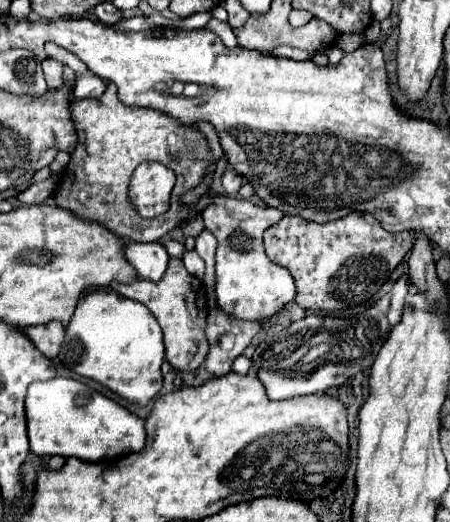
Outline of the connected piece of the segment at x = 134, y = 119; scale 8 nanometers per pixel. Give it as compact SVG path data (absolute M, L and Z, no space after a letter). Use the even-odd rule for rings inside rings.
M113 83L107 85L107 91L101 99L73 99L71 119L77 127L79 143L55 189L55 203L59 207L71 209L83 219L93 219L101 225L109 225L127 241L151 243L159 241L173 227L181 225L193 213L193 209L197 209L197 213L203 213L203 209L211 205L213 197L209 193L201 195L195 205L181 203L181 195L201 185L209 165L213 163L213 153L209 153L211 149L207 137L195 125L183 125L163 111L123 105ZM171 135L177 135L177 143L181 143L183 149L189 151L179 151L177 155L171 147ZM151 159L165 163L177 175L175 193L171 197L169 211L159 215L159 219L135 221L135 207L129 201L129 181L135 167Z

